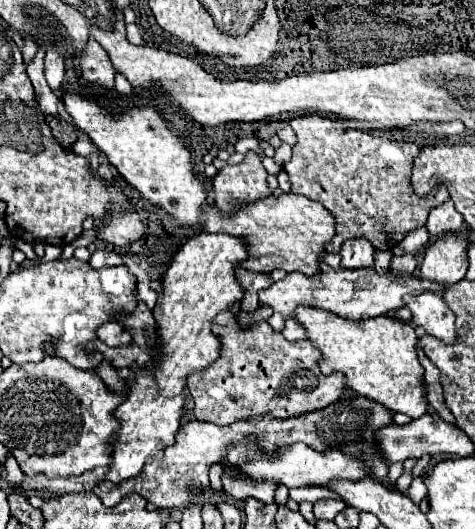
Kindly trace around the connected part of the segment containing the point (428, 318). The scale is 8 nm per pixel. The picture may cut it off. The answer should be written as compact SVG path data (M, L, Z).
M424 292L422 296L410 296L406 306L412 312L412 324L422 326L426 334L436 336L444 344L454 344L458 340L454 326L454 312L434 292Z

